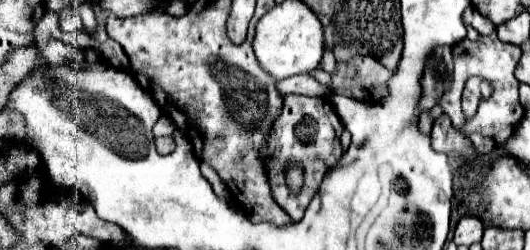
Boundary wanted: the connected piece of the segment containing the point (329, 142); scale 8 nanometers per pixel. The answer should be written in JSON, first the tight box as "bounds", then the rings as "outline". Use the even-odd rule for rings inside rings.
{"bounds":[264,93,344,221],"outline":[[[294,93],[284,97],[284,109],[274,123],[274,131],[268,139],[268,147],[264,147],[264,155],[268,155],[268,167],[272,167],[270,171],[272,195],[294,221],[298,221],[304,215],[308,203],[318,193],[318,187],[324,175],[328,173],[328,169],[332,169],[340,161],[342,131],[344,131],[344,125],[338,119],[328,99],[294,95]],[[290,165],[296,165],[304,171],[304,185],[296,193],[292,193],[290,187],[286,185],[286,171]]]}

